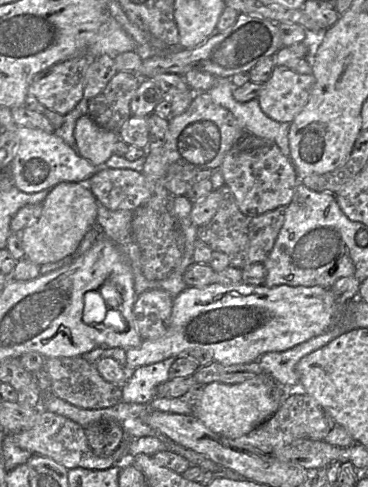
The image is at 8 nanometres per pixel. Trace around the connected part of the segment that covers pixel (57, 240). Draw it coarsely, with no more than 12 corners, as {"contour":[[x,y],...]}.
{"contour":[[61,182],[21,232],[41,266],[71,255],[97,223],[84,183]]}

